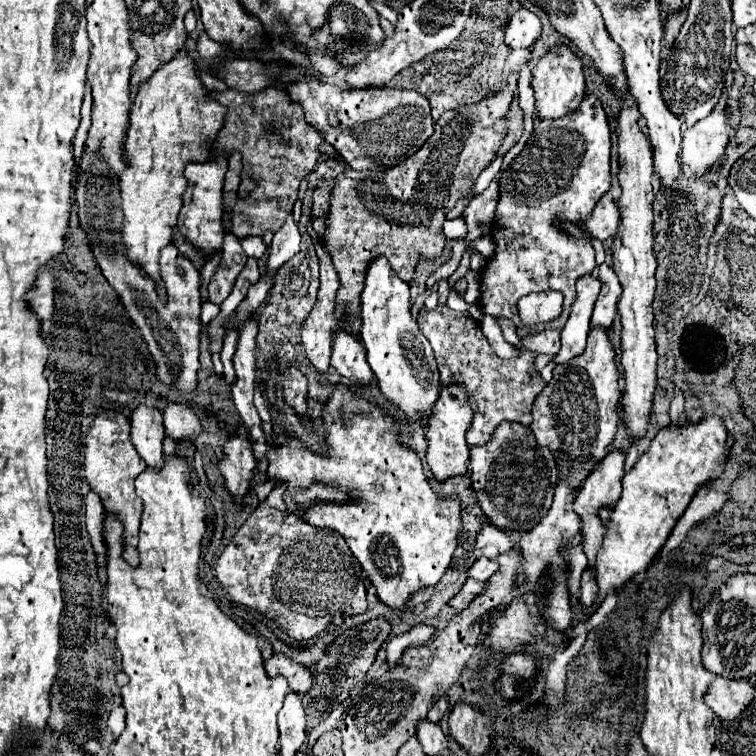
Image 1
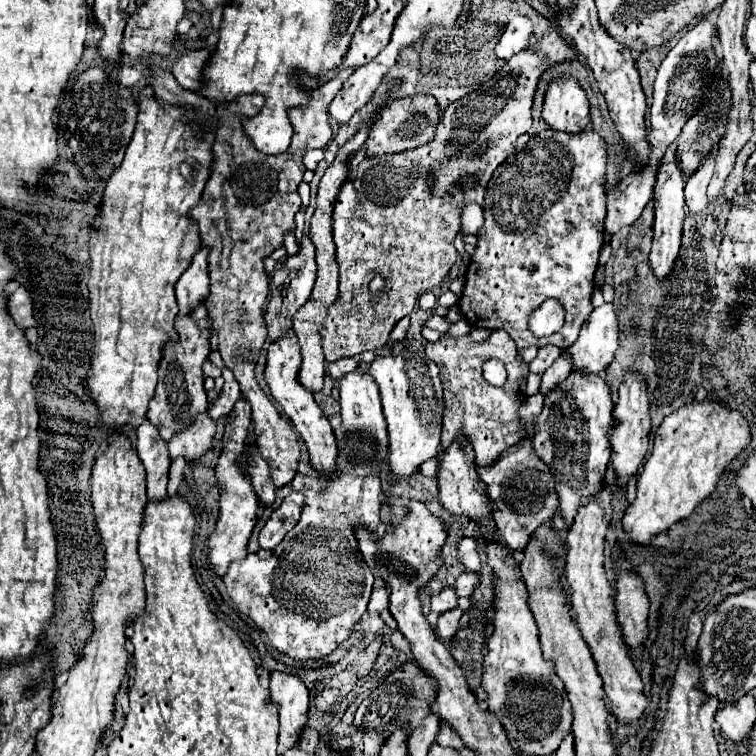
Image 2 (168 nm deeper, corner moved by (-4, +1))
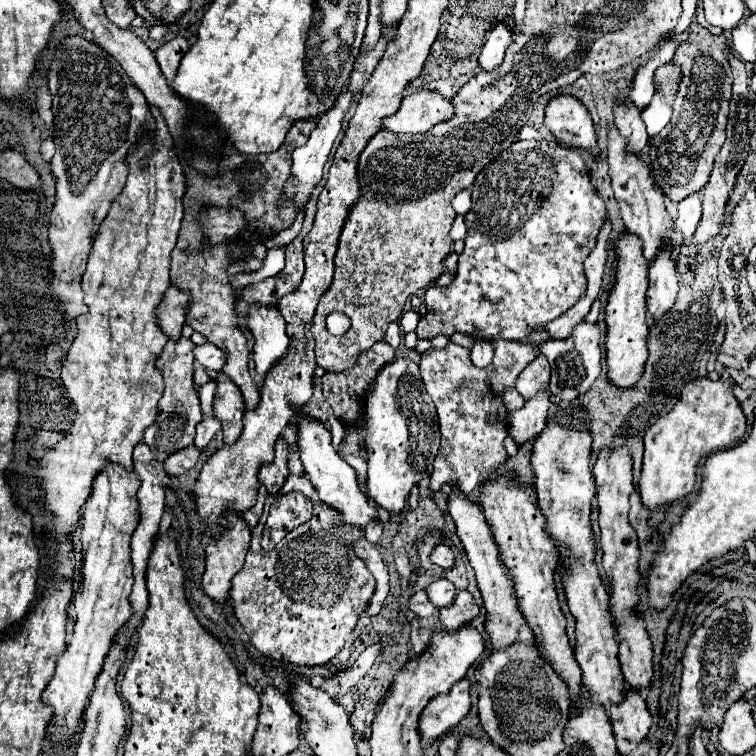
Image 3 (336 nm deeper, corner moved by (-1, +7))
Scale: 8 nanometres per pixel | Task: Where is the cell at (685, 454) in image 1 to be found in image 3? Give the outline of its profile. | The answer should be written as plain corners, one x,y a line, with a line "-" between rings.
697,378
689,382
683,388
681,398
673,406
673,410
659,418
645,432
645,458
643,472
639,478
641,502
649,510
653,510
661,504
691,494
695,486
695,470
699,460
715,450
737,444
745,436
745,428
745,416
737,398
733,396
731,380

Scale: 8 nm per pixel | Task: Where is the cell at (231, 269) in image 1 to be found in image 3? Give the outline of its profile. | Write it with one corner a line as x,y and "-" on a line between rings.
206,342
204,345
196,346
193,350
195,360
209,368
209,370
215,370
219,372
225,364
225,354
222,350
218,349
210,342

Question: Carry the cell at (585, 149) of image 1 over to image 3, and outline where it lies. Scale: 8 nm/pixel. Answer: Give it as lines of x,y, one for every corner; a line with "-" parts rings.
521,140
521,142
511,144
509,150
501,152
501,156
491,160
475,178
475,184
471,188
471,210
465,214
465,224
467,224
465,250
459,254
457,274
455,274
455,278
453,278
453,282
449,286
443,286
441,290
427,290
425,292
423,302
425,302
427,314
425,314
425,318
419,322
419,326
415,330
417,338
431,340
431,338
435,338
439,334
451,336
455,332
461,332
461,334
469,334
473,338
489,340
489,342
493,342
493,340
527,340
531,330
541,328
547,322
559,318
563,312
567,312
583,296
583,290
585,290
585,284
587,284
587,278
585,278
585,272
583,272
583,262
591,254
591,250
595,248
597,234
599,234
601,226
605,224
605,218
607,218
605,202
593,190
591,178
589,178
587,168
585,168
585,162
577,152
567,150
561,144
547,142
547,140
543,140
543,142

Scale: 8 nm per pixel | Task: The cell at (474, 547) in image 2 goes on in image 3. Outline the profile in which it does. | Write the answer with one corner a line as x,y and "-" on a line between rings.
439,544
431,552
431,562
437,564
439,568
451,568
453,566
453,550
447,544

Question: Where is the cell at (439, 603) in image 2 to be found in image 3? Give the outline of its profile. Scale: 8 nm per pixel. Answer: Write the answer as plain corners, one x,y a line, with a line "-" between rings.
415,592
411,598
409,598
409,604
407,604
407,610
411,610
415,616
419,618
429,618
435,614
435,608
431,608
431,602
427,600
425,592

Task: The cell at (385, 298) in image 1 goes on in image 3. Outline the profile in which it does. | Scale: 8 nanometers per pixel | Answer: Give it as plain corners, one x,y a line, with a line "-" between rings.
403,358
393,360
379,372
371,400
367,400
367,498
389,514
401,514
411,488
431,476
439,438
435,406
423,388
423,380
419,380
417,364

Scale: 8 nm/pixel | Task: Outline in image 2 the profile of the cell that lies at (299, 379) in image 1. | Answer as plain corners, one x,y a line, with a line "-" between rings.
290,334
290,338
278,338
278,342
274,342
274,346
270,346
270,350
268,350
268,362
266,362
266,374
264,376
266,376
266,382
270,386
272,396
282,406
284,414
290,418
290,422
294,424
294,428
298,430
298,434
306,442
312,466
320,474
328,476
328,474
334,474
338,470
338,466
336,466
336,456
338,456
336,438
334,438
334,432
330,428
330,422
326,420
324,412
316,404
312,392
300,384
300,380
298,380
300,366
302,366
300,346
298,346
296,336

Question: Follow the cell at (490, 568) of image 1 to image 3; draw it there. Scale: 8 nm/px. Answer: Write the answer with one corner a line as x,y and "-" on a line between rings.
439,578
439,580
431,582
431,584
425,588
425,592
427,592
429,602
431,602
437,610
441,610
441,608
451,606
451,602
453,602
453,598
455,598
455,594
457,594
457,588
455,588
449,580

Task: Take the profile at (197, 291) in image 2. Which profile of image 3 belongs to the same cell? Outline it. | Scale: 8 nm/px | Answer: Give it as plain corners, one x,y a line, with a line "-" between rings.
169,286
155,312
155,318
157,318
161,332
173,342
181,338
181,328
185,324
183,320
185,310
187,310
187,296
183,296
181,292
175,292
175,288

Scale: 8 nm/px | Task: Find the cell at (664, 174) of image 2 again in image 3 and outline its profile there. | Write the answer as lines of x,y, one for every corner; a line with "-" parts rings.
663,248
661,254
651,262
649,268
649,290
647,290
647,312
653,322
659,321
671,306
679,291
677,266
669,248

